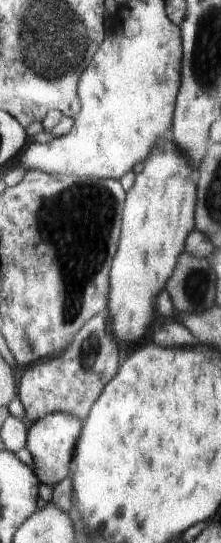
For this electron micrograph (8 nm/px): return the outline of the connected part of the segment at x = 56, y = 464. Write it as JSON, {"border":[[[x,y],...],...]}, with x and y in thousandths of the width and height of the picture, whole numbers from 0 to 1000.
{"border":[[[285,757],[222,761],[217,766],[186,768],[186,773],[127,781],[118,825],[149,843],[149,864],[163,866],[163,878],[186,882],[186,891],[244,897],[312,877],[312,856],[330,845],[330,827],[344,827],[339,816],[353,816],[357,794],[357,770]]]}

